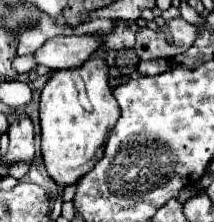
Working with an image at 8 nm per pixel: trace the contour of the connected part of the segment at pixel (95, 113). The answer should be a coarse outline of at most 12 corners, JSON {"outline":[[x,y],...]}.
{"outline":[[106,50],[50,72],[40,148],[58,186],[104,154],[120,114]]}

